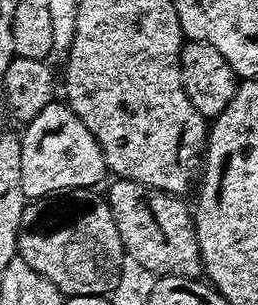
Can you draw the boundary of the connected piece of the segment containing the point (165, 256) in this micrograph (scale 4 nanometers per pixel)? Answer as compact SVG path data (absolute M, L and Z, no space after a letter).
M130 179L112 180L107 198L111 217L115 217L115 229L119 229L119 241L123 241L128 262L138 263L145 271L157 271L167 275L182 275L188 279L202 274L201 250L197 230L193 228L194 216L177 197L154 193Z

